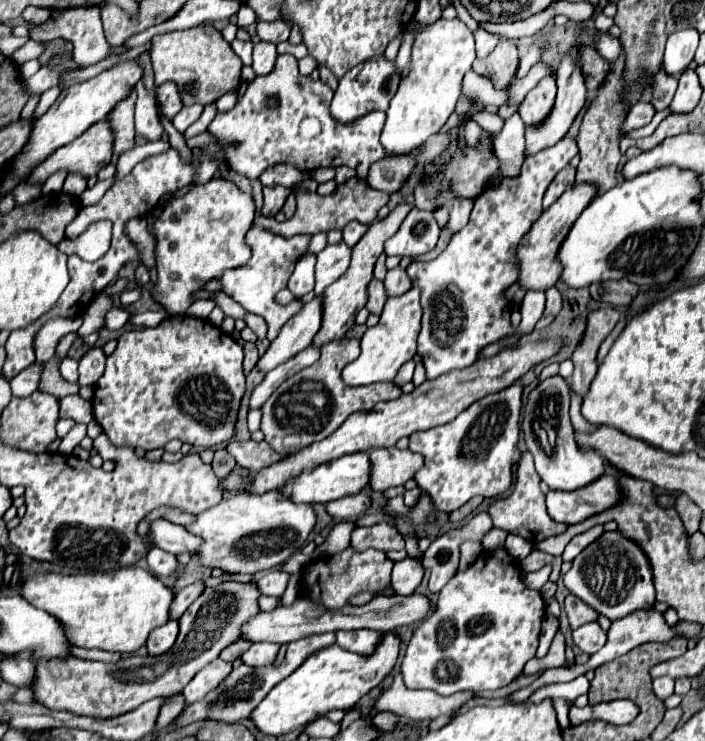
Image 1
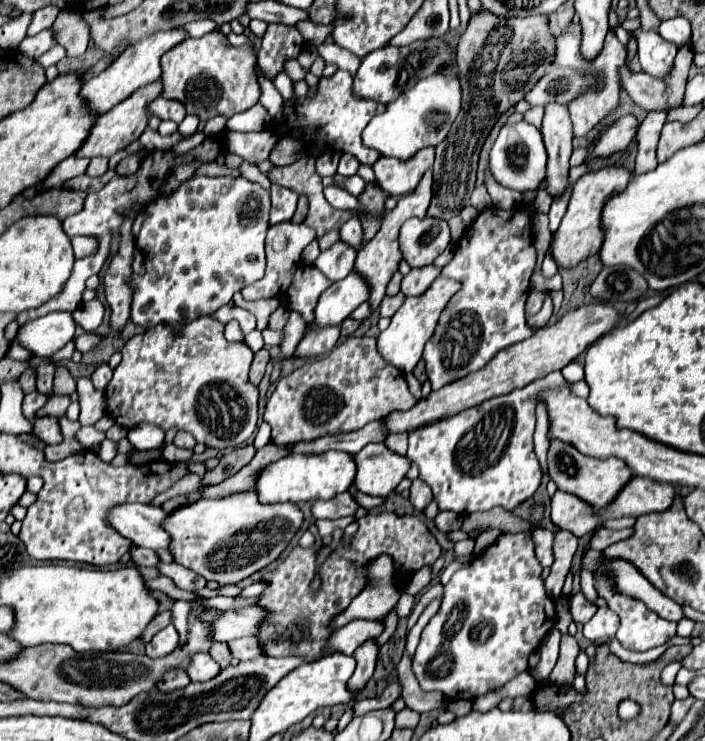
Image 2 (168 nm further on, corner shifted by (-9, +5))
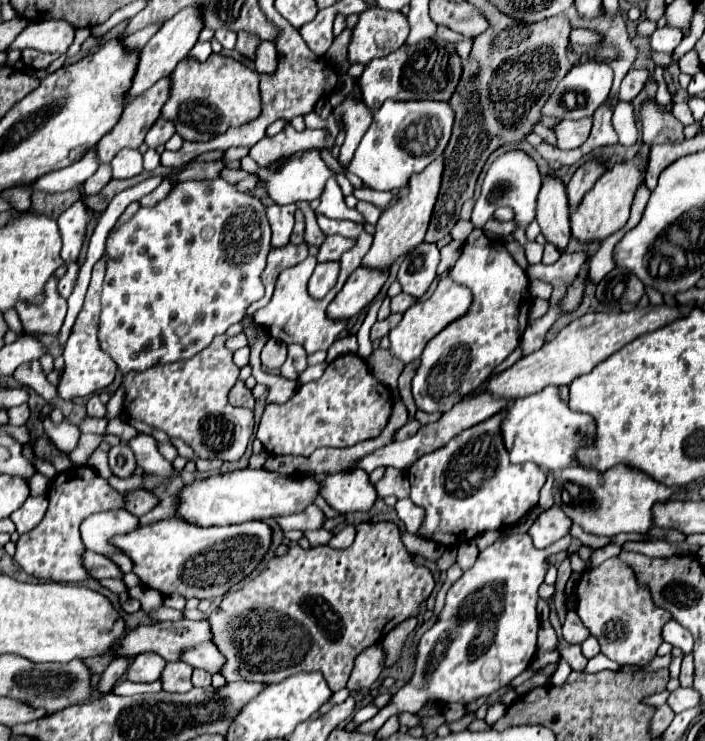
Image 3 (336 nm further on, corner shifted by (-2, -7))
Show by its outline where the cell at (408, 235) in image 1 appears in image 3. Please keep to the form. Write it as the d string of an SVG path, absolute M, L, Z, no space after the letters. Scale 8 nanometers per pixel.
M428 242L418 244L406 256L406 262L402 262L398 270L398 282L402 286L402 292L414 298L422 298L428 292L432 280L436 278L438 262L440 262L440 250L436 248L436 244Z

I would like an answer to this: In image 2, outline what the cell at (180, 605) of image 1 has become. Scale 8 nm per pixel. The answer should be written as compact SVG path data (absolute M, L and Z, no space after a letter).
M165 610L165 612L157 614L157 616L153 618L153 622L149 622L149 626L145 628L145 634L143 634L141 638L147 642L153 634L157 634L157 630L163 630L163 628L169 626L171 622L173 622L173 614L171 614L171 610Z

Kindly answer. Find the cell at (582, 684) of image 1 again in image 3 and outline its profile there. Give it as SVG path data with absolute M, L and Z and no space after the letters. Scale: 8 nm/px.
M599 653L594 658L588 660L584 672L597 673L606 669L611 671L619 671L621 669L621 665L615 661L610 660L604 656L604 654Z

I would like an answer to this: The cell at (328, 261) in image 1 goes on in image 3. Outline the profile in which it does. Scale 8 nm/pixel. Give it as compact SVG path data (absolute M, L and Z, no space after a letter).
M322 262L316 266L310 282L308 282L308 294L312 298L324 298L336 284L340 264L338 262Z

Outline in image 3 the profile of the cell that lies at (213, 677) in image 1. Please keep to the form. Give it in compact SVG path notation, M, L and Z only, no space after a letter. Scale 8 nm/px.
M168 662L160 680L162 680L162 690L166 692L188 692L192 688L190 682L192 668L184 662Z

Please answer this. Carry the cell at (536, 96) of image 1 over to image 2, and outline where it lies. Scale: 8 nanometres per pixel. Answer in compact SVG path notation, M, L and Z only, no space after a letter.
M565 104L545 106L541 134L547 148L547 190L551 196L559 196L567 188L569 156L573 126L569 120L569 108Z

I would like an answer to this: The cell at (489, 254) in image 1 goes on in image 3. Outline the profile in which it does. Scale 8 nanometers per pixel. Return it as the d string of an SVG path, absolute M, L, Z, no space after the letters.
M474 228L466 238L462 254L450 270L450 278L468 286L474 302L468 314L434 336L420 356L420 366L412 378L412 396L416 408L422 412L448 412L470 390L480 386L490 372L518 348L532 306L526 272L504 246L498 244L496 248L480 228Z

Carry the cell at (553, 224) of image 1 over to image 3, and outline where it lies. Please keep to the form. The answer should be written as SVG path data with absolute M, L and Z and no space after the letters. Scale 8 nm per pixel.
M638 156L614 164L612 168L608 168L598 182L594 184L594 188L584 196L584 200L580 202L578 210L570 214L570 226L572 226L572 238L580 238L580 240L604 240L610 234L618 232L628 216L630 216L630 206L634 202L634 192L638 190L638 184L644 182L646 176L646 160L638 160Z

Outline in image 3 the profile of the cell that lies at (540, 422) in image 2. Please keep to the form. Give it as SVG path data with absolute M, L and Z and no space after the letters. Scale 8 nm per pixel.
M548 471L548 475L546 477L546 484L544 484L542 492L540 492L540 502L538 502L538 506L540 506L540 510L542 510L542 512L550 510L550 508L552 508L552 504L554 504L554 500L552 497L554 477L552 474L552 471Z

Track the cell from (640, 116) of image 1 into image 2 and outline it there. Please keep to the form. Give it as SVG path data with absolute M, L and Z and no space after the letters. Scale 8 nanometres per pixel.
M633 114L621 116L617 122L613 122L603 132L603 136L599 138L589 160L595 158L595 156L611 156L613 152L625 150L631 144L631 140L637 136L637 128L639 128L639 120Z

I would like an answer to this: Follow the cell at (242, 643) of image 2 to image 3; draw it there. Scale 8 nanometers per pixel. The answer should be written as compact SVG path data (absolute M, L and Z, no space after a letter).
M212 642L196 644L194 648L182 650L180 660L186 662L186 664L190 664L192 668L208 670L210 674L216 674L218 668L224 664L224 656L218 652L218 648Z

